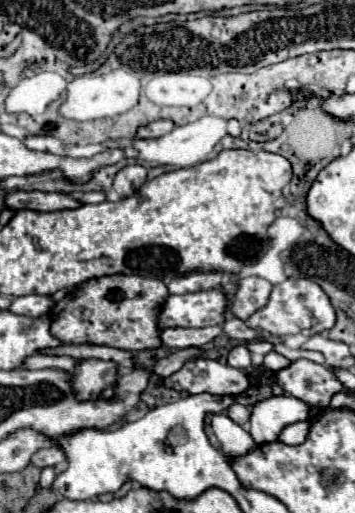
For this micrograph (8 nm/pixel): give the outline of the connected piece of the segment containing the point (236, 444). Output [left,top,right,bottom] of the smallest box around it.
[212,413,256,457]

